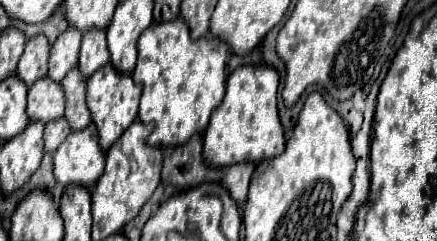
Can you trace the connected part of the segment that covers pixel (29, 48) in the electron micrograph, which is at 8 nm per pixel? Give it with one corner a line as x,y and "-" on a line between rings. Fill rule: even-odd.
34,35
28,39
24,55
18,63
16,75
26,83
32,85
34,81
46,77
48,71
48,55
50,55
50,43
44,35

